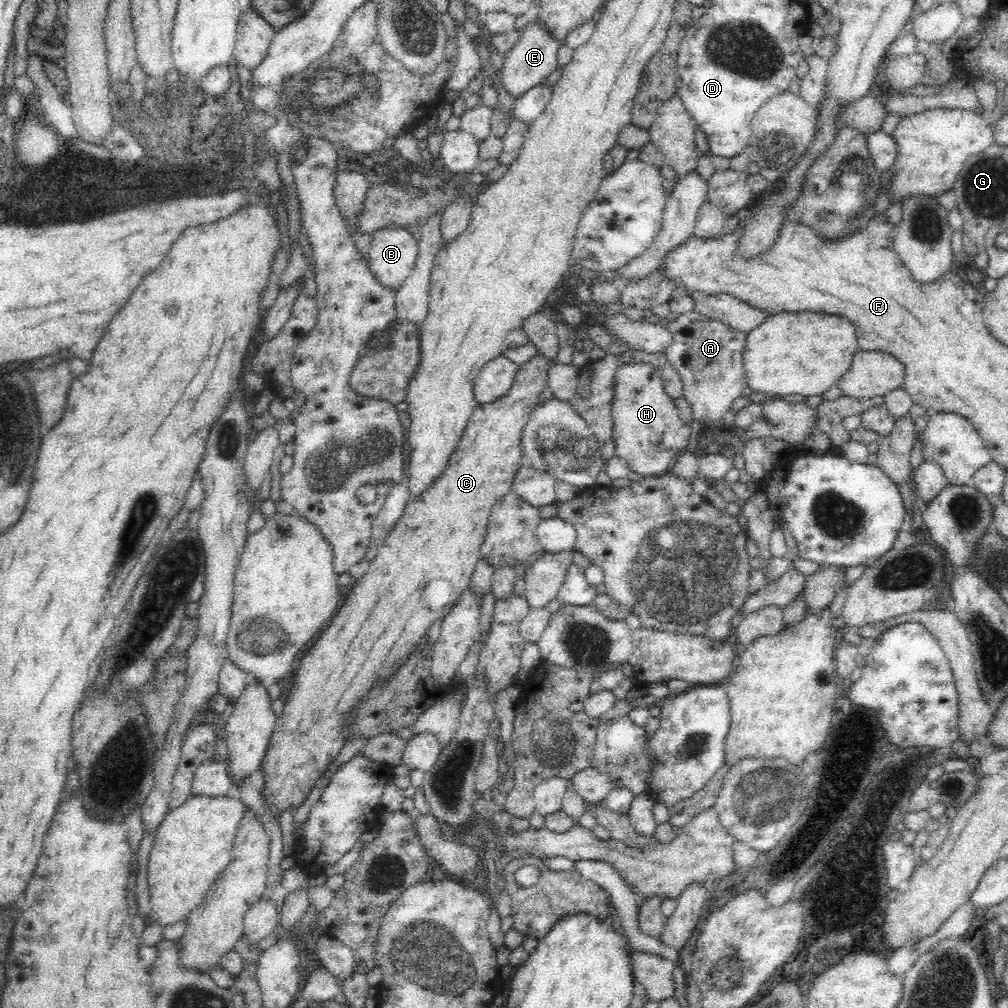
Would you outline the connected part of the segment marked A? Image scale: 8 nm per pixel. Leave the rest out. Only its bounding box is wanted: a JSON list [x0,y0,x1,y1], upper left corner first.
[665,312,747,427]

